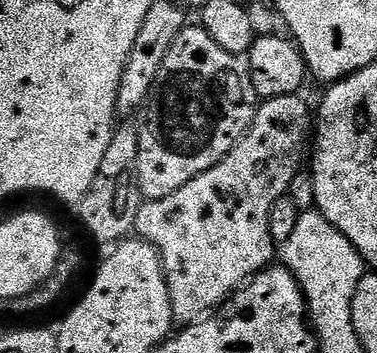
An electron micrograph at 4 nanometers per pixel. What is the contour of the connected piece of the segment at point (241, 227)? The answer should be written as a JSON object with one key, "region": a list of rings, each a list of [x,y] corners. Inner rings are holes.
{"region":[[[291,95],[288,97],[272,97],[263,100],[258,106],[258,114],[254,116],[254,124],[249,129],[249,132],[239,141],[234,149],[231,149],[230,152],[222,158],[222,160],[216,162],[212,168],[208,171],[204,171],[196,179],[184,183],[184,187],[172,191],[172,195],[146,199],[141,202],[136,220],[136,233],[139,238],[149,242],[150,245],[155,245],[158,249],[158,254],[162,260],[162,270],[164,271],[166,282],[168,283],[168,291],[170,292],[170,302],[172,303],[175,322],[193,323],[199,320],[203,315],[209,314],[215,307],[221,306],[231,294],[241,289],[254,274],[262,272],[263,269],[267,268],[267,266],[275,260],[276,242],[272,239],[272,235],[268,231],[268,211],[272,211],[272,203],[276,203],[276,199],[280,199],[289,194],[292,179],[303,168],[302,156],[304,156],[305,153],[307,156],[308,142],[312,137],[312,109],[309,109],[300,98],[301,96]]]}

